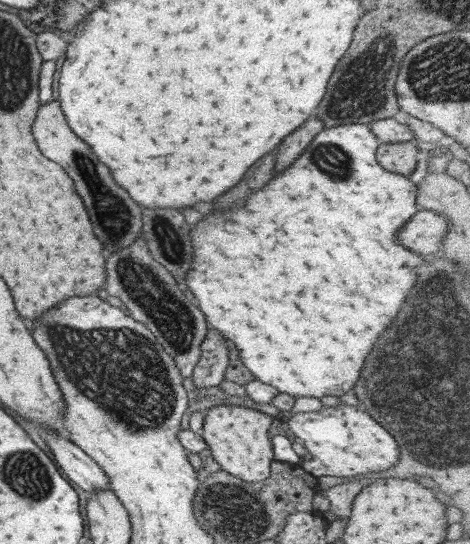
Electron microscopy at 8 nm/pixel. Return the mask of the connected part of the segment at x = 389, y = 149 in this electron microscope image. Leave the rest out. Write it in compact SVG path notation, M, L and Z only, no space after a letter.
M415 141L401 143L379 143L374 151L379 166L387 172L409 177L420 157Z

